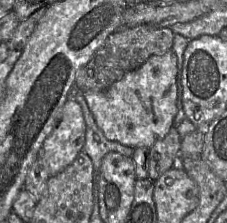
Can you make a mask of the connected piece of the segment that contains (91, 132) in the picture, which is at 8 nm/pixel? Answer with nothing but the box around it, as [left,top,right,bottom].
[68,84,134,175]

